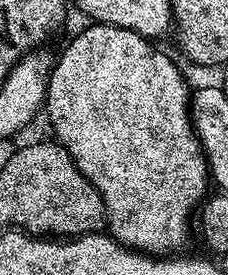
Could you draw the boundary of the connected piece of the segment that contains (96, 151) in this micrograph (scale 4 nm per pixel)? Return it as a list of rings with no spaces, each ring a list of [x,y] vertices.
[[[93,22],[92,27],[80,31],[64,47],[64,52],[58,55],[48,76],[48,98],[46,100],[46,115],[56,130],[55,138],[64,147],[72,160],[78,165],[80,172],[92,182],[94,189],[104,202],[106,227],[112,238],[117,239],[122,246],[141,253],[157,257],[176,253],[188,239],[188,218],[193,218],[194,208],[209,194],[210,172],[208,161],[204,158],[204,150],[200,148],[200,138],[192,127],[190,114],[190,87],[184,84],[184,75],[176,68],[176,63],[164,51],[155,47],[153,40],[147,35],[139,35],[125,27],[115,27],[109,23]]]

